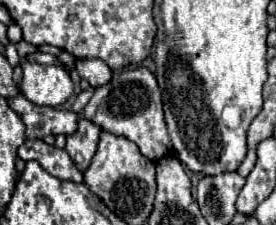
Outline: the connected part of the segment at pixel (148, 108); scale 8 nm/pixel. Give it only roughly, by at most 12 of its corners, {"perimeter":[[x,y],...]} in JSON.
{"perimeter":[[145,66],[95,88],[83,116],[135,142],[173,156],[161,92]]}

